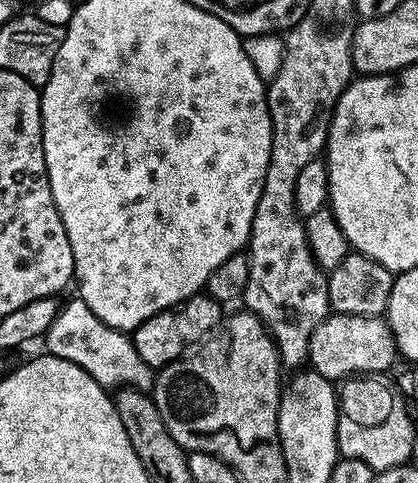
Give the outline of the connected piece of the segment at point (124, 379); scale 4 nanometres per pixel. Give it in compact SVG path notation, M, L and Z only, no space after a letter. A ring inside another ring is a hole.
M79 296L61 305L52 326L46 332L47 353L80 366L97 384L105 388L131 387L149 391L154 385L155 371L136 353L133 339L101 322Z

